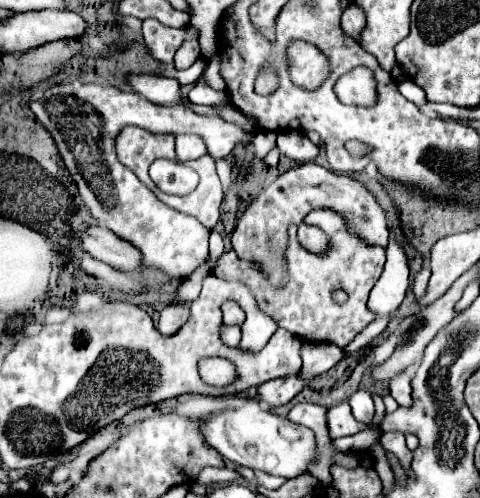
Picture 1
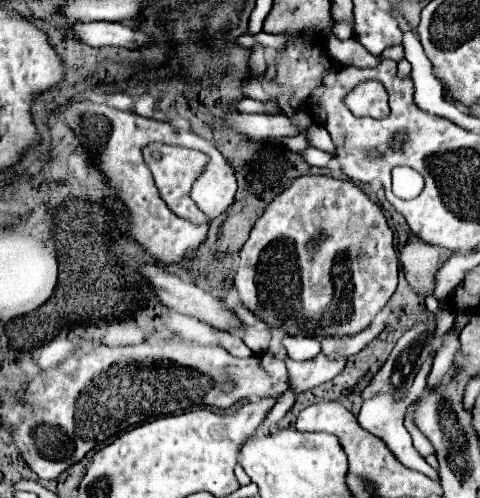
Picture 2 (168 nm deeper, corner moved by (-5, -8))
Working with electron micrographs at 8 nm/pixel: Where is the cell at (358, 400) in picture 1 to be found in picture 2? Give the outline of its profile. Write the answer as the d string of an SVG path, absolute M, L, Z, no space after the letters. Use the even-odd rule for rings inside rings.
M436 351L431 352L428 359L425 361L425 364L423 364L421 372L417 374L415 384L411 386L411 390L409 390L409 394L407 394L405 400L395 400L393 396L375 396L375 398L363 402L363 406L361 406L361 414L359 414L359 418L357 418L361 428L365 428L365 430L369 430L371 434L375 434L375 436L379 436L381 440L385 440L385 444L387 444L389 450L399 458L401 464L405 464L407 468L419 470L419 472L427 474L427 476L433 478L433 480L437 480L437 470L431 468L431 466L425 462L425 458L413 448L413 444L411 444L411 434L409 434L407 428L403 426L403 418L405 418L405 410L407 410L407 406L409 406L415 398L419 398L419 396L423 394L423 390L425 390L425 380L427 380L427 374L429 374L431 370L435 355Z

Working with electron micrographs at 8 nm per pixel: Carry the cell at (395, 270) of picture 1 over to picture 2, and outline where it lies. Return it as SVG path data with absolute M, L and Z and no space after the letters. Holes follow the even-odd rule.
M377 318L371 326L371 330L363 330L355 336L343 336L343 338L333 338L333 336L327 336L325 340L321 340L321 346L323 346L323 352L325 354L331 354L331 350L341 350L343 356L351 356L351 354L357 354L359 350L363 350L367 346L369 340L377 338L379 332L385 328L383 320Z

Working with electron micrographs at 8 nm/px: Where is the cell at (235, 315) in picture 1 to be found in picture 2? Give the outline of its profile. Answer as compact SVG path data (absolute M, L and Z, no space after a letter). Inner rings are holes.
M243 326L243 330L235 332L253 352L261 354L269 350L269 342L271 342L271 334L263 328L263 326Z

